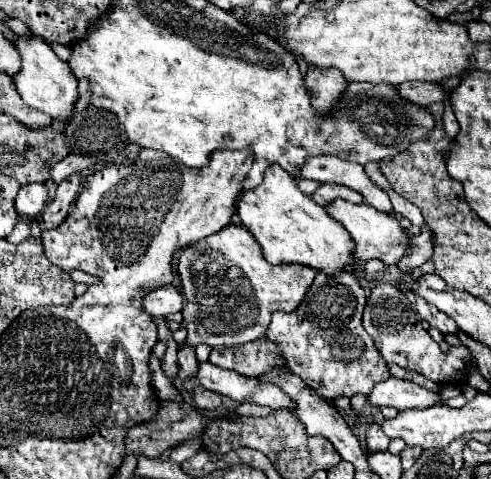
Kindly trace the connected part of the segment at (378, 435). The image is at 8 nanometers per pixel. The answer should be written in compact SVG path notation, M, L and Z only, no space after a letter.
M369 424L369 426L367 426L367 444L369 444L369 450L371 450L371 452L387 450L389 438L385 436L385 432L381 430L379 424Z

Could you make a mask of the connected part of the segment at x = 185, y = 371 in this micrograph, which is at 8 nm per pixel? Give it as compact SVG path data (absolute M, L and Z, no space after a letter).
M183 346L179 352L177 352L177 358L179 358L179 378L181 380L189 380L189 378L195 378L197 374L197 358L195 358L195 348L193 346Z

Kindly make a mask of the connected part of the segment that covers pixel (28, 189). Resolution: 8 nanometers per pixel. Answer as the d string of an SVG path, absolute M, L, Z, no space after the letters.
M27 184L21 186L15 208L21 216L39 216L47 204L47 186L45 184Z

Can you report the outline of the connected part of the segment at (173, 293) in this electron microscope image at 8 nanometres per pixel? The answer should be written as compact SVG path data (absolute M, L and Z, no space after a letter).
M163 286L149 292L143 300L143 306L153 316L169 316L181 312L183 308L183 294L175 286Z

